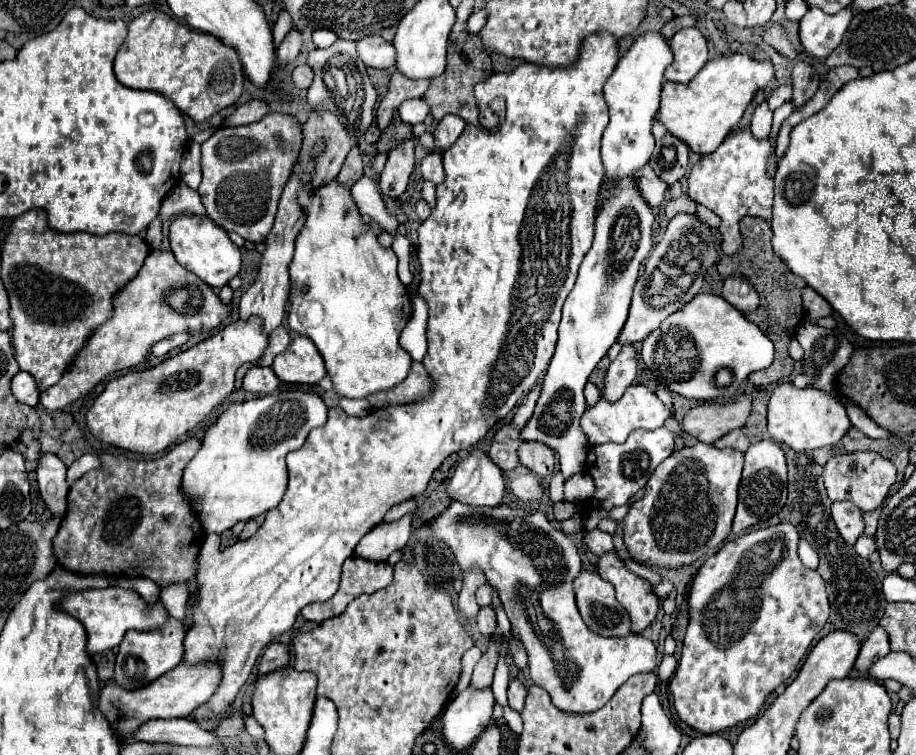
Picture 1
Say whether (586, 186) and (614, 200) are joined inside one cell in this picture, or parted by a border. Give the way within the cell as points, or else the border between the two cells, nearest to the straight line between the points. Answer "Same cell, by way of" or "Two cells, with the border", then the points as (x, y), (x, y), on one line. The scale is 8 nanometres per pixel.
Two cells, with the border (603, 187), (602, 180), (604, 179), (604, 167), (602, 164), (600, 150), (602, 136), (609, 122), (608, 110)

